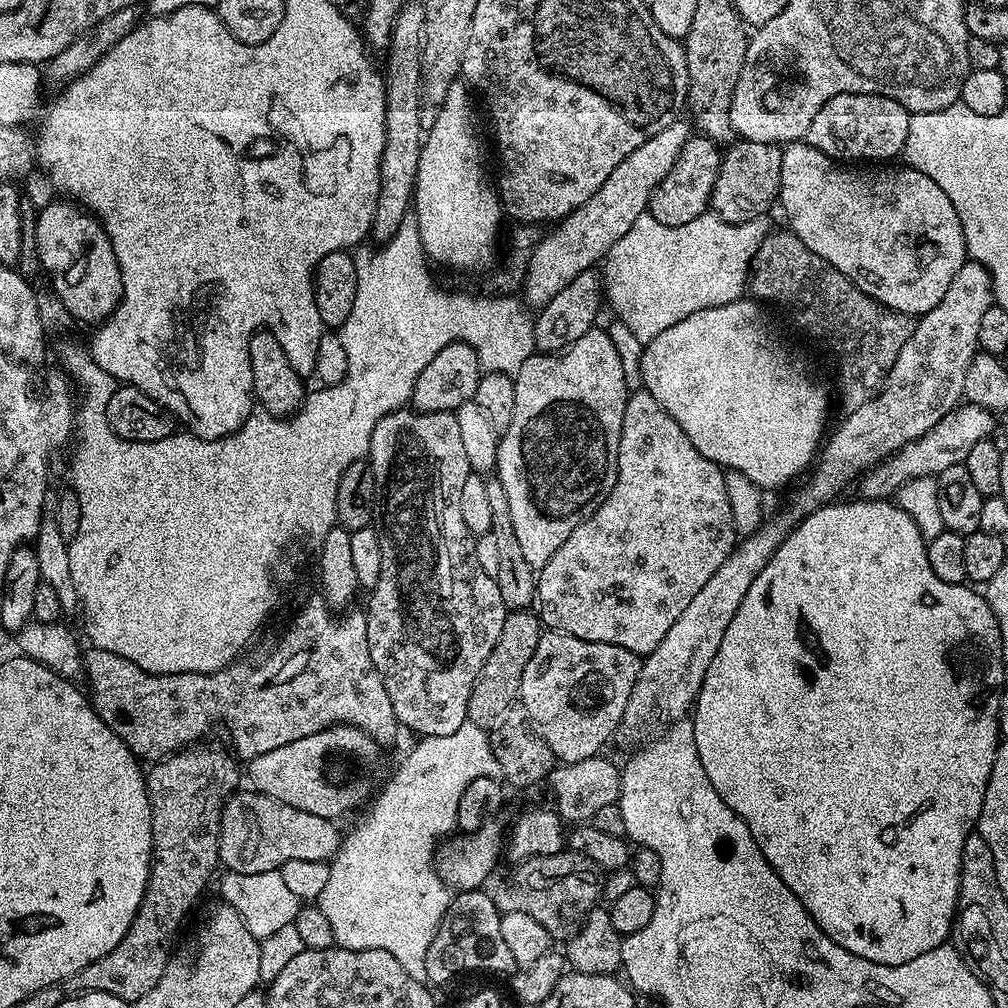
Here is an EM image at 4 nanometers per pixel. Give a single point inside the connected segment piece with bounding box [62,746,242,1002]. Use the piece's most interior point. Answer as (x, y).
(188, 791)

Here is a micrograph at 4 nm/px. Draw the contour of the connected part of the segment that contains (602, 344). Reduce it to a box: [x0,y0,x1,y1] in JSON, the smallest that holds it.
[495,330,630,570]

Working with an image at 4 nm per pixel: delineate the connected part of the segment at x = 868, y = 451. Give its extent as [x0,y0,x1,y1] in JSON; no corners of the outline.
[625,262,993,727]

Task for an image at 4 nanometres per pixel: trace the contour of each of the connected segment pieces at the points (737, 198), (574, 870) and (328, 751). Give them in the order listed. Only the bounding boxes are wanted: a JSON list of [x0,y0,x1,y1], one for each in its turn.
[[711,139,781,224],[494,850,602,938],[246,724,381,821]]

